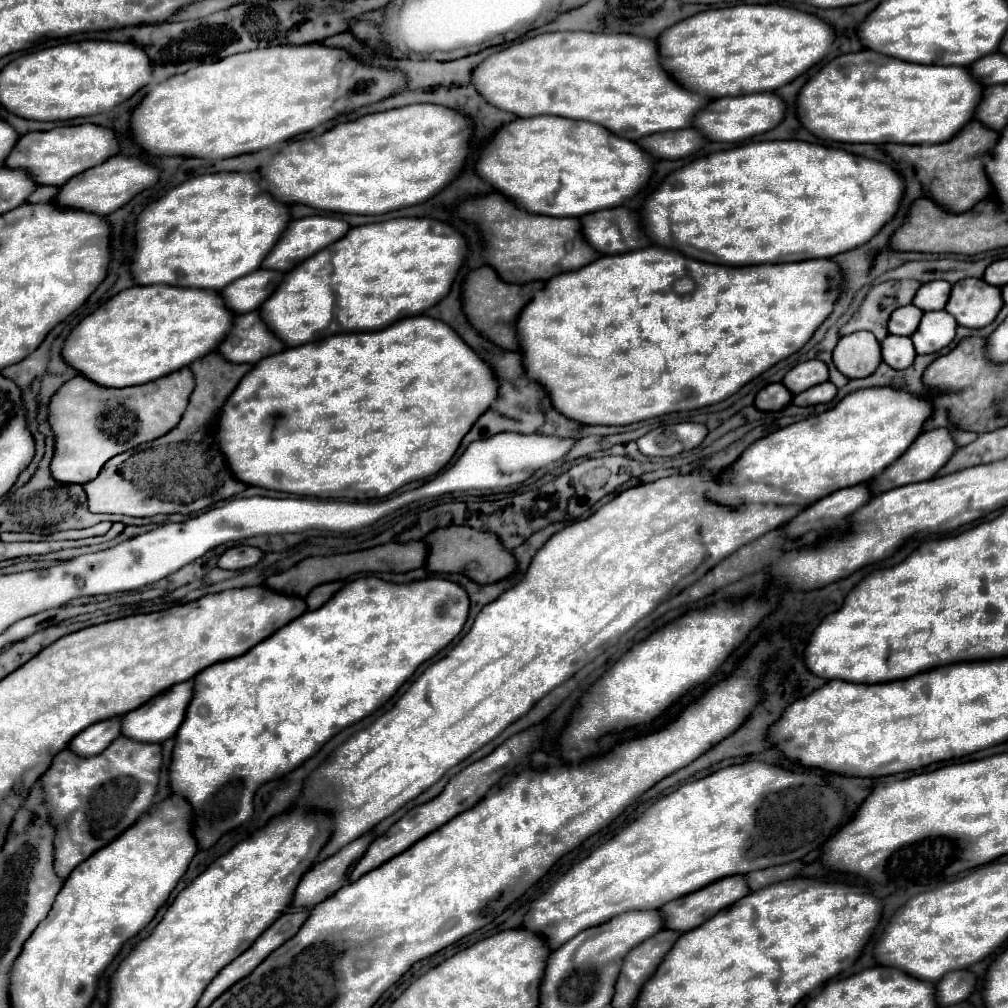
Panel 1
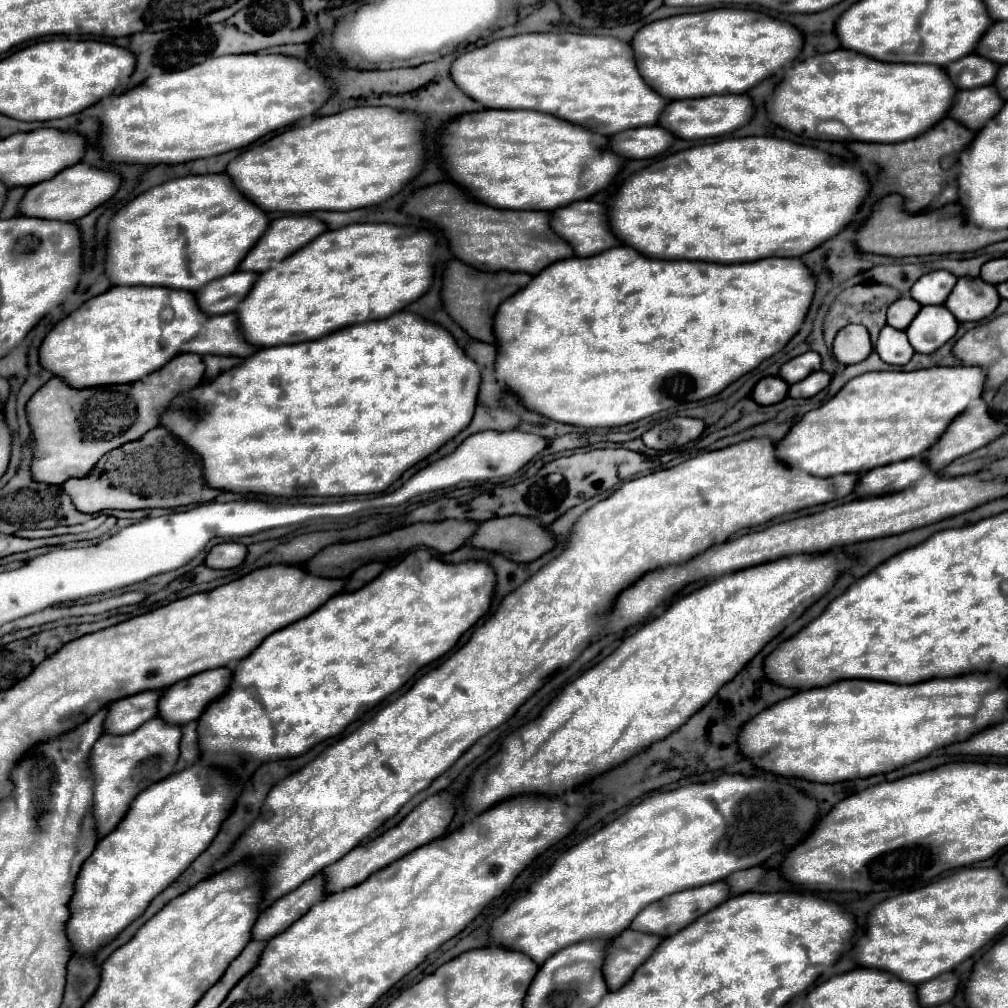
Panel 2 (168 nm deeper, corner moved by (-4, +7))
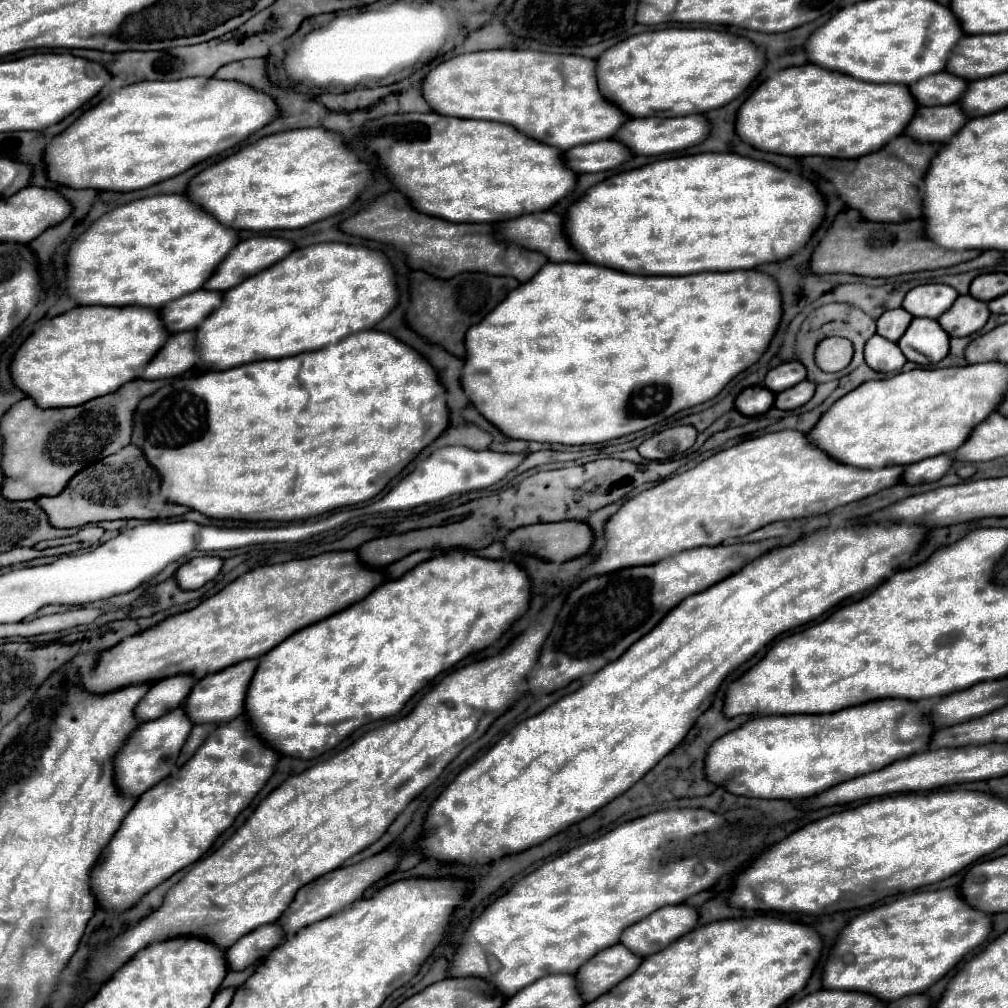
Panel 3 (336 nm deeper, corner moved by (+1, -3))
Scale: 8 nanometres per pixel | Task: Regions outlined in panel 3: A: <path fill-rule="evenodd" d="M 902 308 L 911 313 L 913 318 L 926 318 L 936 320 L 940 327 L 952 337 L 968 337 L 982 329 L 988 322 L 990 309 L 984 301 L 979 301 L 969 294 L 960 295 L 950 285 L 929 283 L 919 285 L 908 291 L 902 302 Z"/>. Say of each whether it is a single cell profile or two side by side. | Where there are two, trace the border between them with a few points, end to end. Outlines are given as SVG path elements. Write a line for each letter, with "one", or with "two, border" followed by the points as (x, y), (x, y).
A: two, border (960, 295), (949, 307), (936, 320)

